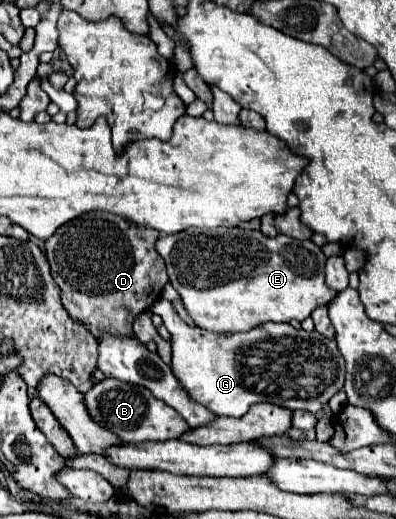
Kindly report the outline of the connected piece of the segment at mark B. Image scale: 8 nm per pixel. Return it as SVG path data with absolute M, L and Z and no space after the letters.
M109 378L97 382L89 394L85 394L85 406L99 426L117 434L123 442L179 440L185 432L189 432L189 424L171 406L157 400L143 386L133 386L121 380Z

